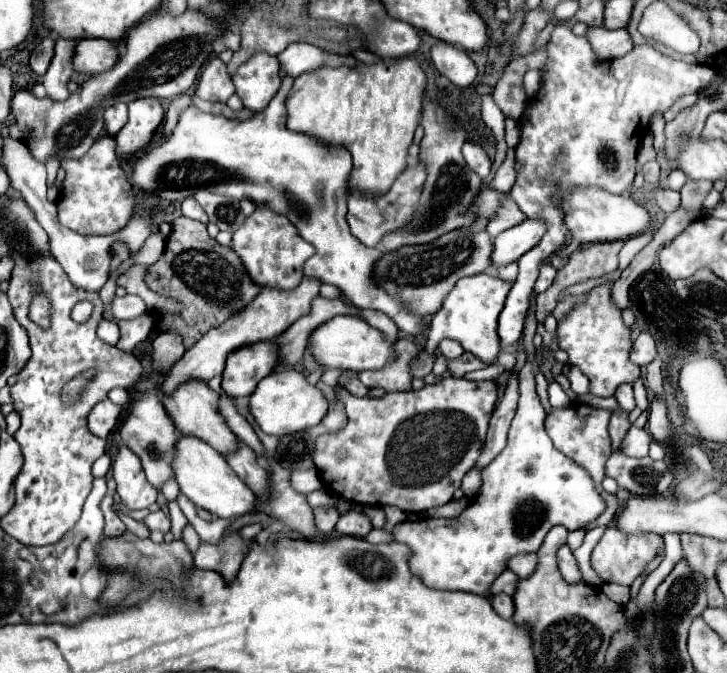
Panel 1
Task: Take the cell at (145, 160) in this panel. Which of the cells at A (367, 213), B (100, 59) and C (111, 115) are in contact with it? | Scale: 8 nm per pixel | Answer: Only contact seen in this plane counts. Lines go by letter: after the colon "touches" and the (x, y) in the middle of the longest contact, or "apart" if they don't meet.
A: touches (349, 226)
B: apart
C: apart

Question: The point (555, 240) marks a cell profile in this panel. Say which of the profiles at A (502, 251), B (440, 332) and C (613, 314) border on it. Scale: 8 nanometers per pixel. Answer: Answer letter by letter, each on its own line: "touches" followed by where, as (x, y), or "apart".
A: touches (540, 238)
B: touches (497, 319)
C: apart

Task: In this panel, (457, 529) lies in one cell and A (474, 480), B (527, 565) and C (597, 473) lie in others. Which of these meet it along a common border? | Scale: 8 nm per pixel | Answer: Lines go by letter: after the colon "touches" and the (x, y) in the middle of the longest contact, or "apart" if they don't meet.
A: touches (480, 485)
B: touches (516, 554)
C: touches (564, 453)

